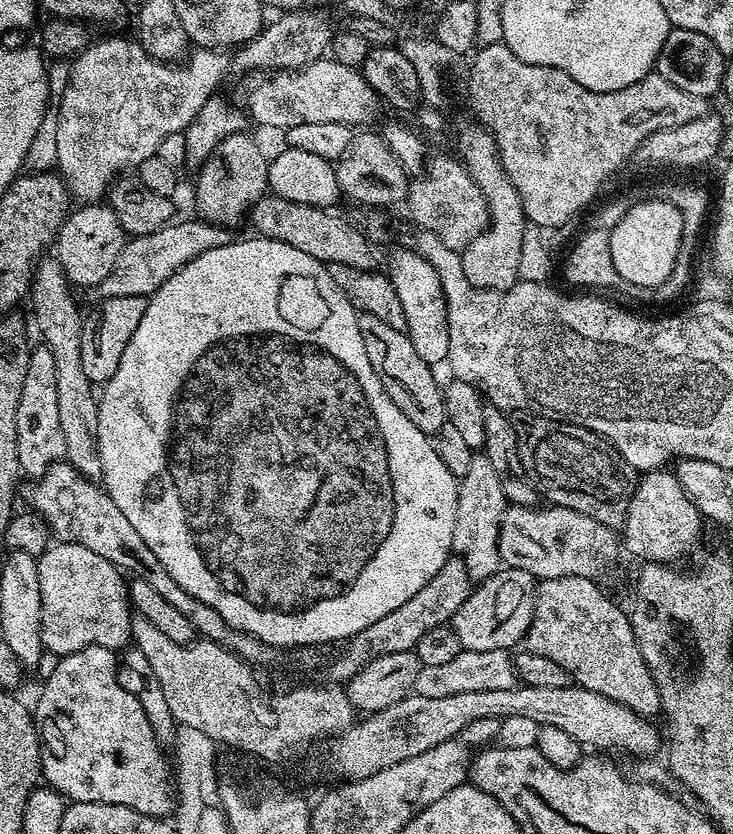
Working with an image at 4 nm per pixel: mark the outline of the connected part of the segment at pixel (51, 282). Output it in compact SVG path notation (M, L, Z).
M54 258L41 259L32 274L30 301L36 324L44 335L43 347L54 354L54 371L58 381L58 419L62 425L64 454L67 463L74 466L86 479L93 482L102 477L102 458L98 450L98 403L94 385L82 371L82 338L80 325L82 311L72 297L73 285L68 283L62 266Z

